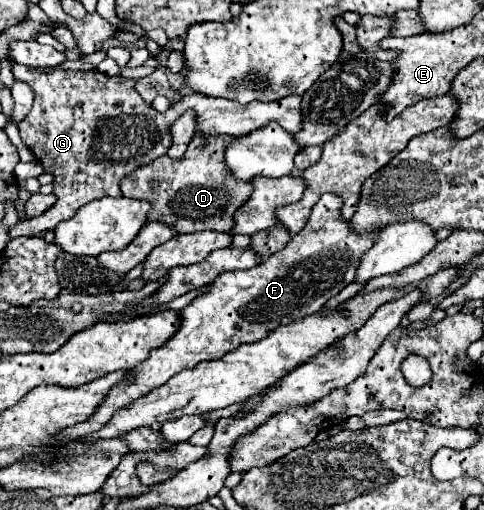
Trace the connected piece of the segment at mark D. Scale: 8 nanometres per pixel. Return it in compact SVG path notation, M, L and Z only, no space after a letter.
M195 134L183 158L173 160L169 156L161 156L155 162L127 174L121 182L121 194L149 202L151 210L147 218L151 222L159 220L175 226L179 234L199 230L229 232L235 226L235 210L239 210L239 206L247 202L247 196L251 196L251 182L231 178L231 172L223 162L227 142L231 142L231 136Z

